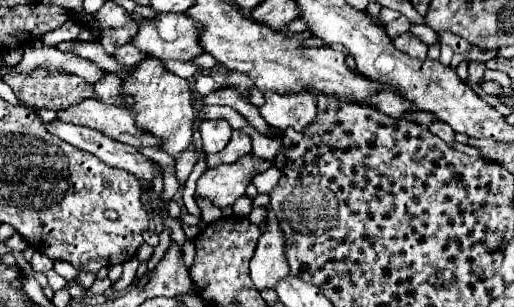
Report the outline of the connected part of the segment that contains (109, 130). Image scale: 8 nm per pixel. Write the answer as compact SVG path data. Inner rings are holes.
M83 100L83 104L77 104L75 108L65 108L63 112L57 112L57 116L59 120L65 120L69 124L95 128L109 138L135 148L161 144L157 136L137 126L135 116L127 108L105 104L99 100Z

